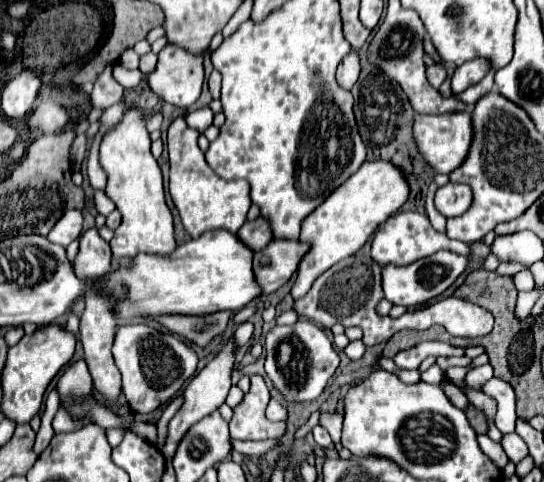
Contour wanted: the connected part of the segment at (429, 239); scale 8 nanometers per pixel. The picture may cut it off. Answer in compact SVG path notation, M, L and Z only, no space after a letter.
M400 211L392 217L388 217L380 227L378 231L374 233L374 241L372 241L372 259L378 261L380 265L386 265L386 263L394 263L394 265L408 265L408 263L414 263L422 257L430 257L432 253L440 251L440 249L450 249L454 253L460 253L460 255L468 255L470 249L466 243L460 243L460 241L452 241L448 239L446 235L438 233L426 215L418 213L418 211Z

